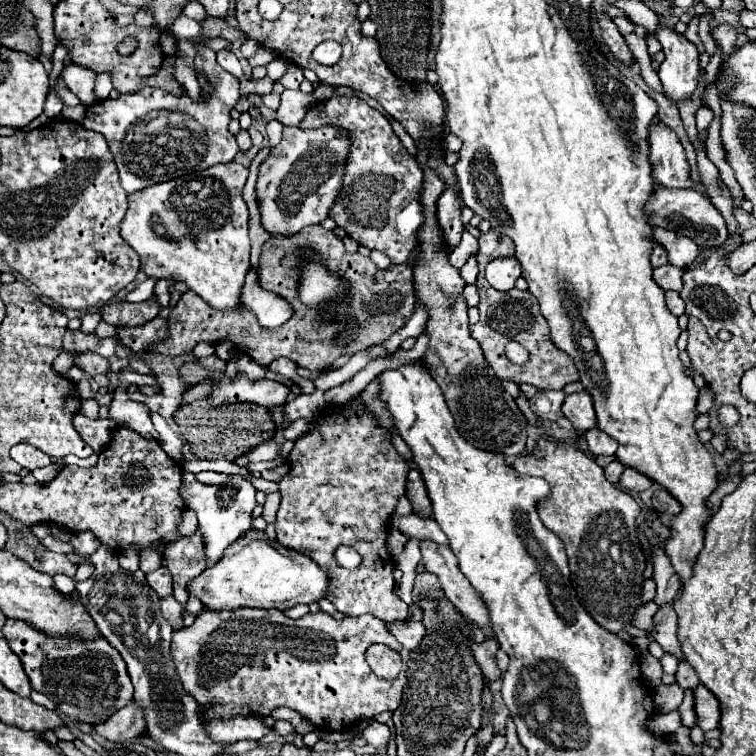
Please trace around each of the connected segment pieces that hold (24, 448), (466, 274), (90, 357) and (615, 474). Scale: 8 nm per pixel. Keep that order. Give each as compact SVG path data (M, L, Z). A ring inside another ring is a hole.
M16 445L10 449L10 455L20 467L26 467L30 471L34 471L38 467L46 467L52 463L52 459L46 453L38 451L36 447L30 447L30 445Z
M470 257L470 259L464 263L464 267L460 269L460 275L462 275L462 279L464 279L468 285L476 283L476 277L478 277L478 263L476 263L474 257Z
M92 351L76 353L74 355L74 365L84 371L86 379L96 377L100 373L108 373L108 361L104 357L100 357L98 353L92 353Z
M612 461L608 467L604 467L604 475L606 475L606 479L608 479L610 483L614 483L614 485L618 483L622 471L624 471L624 467L622 467L620 461Z

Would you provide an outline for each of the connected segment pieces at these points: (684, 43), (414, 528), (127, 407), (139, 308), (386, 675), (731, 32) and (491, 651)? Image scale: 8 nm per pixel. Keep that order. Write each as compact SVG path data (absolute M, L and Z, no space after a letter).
M662 25L656 33L656 39L662 43L664 61L660 63L660 81L664 85L666 97L678 103L692 95L698 87L700 67L696 47L674 29Z
M412 513L404 515L404 517L394 515L390 527L400 531L406 539L418 539L418 541L430 539L437 544L448 544L448 538L442 533L442 529L434 523L434 519L420 519Z
M116 389L108 409L108 419L116 421L118 425L130 427L132 431L138 431L146 439L158 439L158 431L154 429L150 419L150 409L142 403L130 401L124 389Z
M156 297L142 301L142 303L128 303L128 301L116 301L106 303L100 313L102 319L114 327L140 327L162 311L162 305L156 301Z
M374 645L374 649L368 649L366 659L372 671L382 679L394 679L402 669L400 655L386 645Z
M716 25L714 29L710 29L710 35L716 41L716 45L722 49L722 61L736 51L738 31L732 25Z
M484 641L480 645L474 645L474 657L476 657L484 677L490 683L502 677L502 671L498 671L498 665L496 665L496 651L498 651L496 641Z

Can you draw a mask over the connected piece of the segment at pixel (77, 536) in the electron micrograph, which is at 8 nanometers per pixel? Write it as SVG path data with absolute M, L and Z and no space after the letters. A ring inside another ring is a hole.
M86 531L86 533L74 533L72 539L70 539L70 543L72 543L74 551L82 556L90 556L100 547L100 541L94 539L94 535L90 531Z

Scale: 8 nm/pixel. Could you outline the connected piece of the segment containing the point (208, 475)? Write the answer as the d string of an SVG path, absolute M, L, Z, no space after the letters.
M204 471L204 473L198 473L196 479L198 479L200 483L218 485L218 483L224 483L224 481L226 481L226 475L222 475L222 473L212 473L212 471Z

